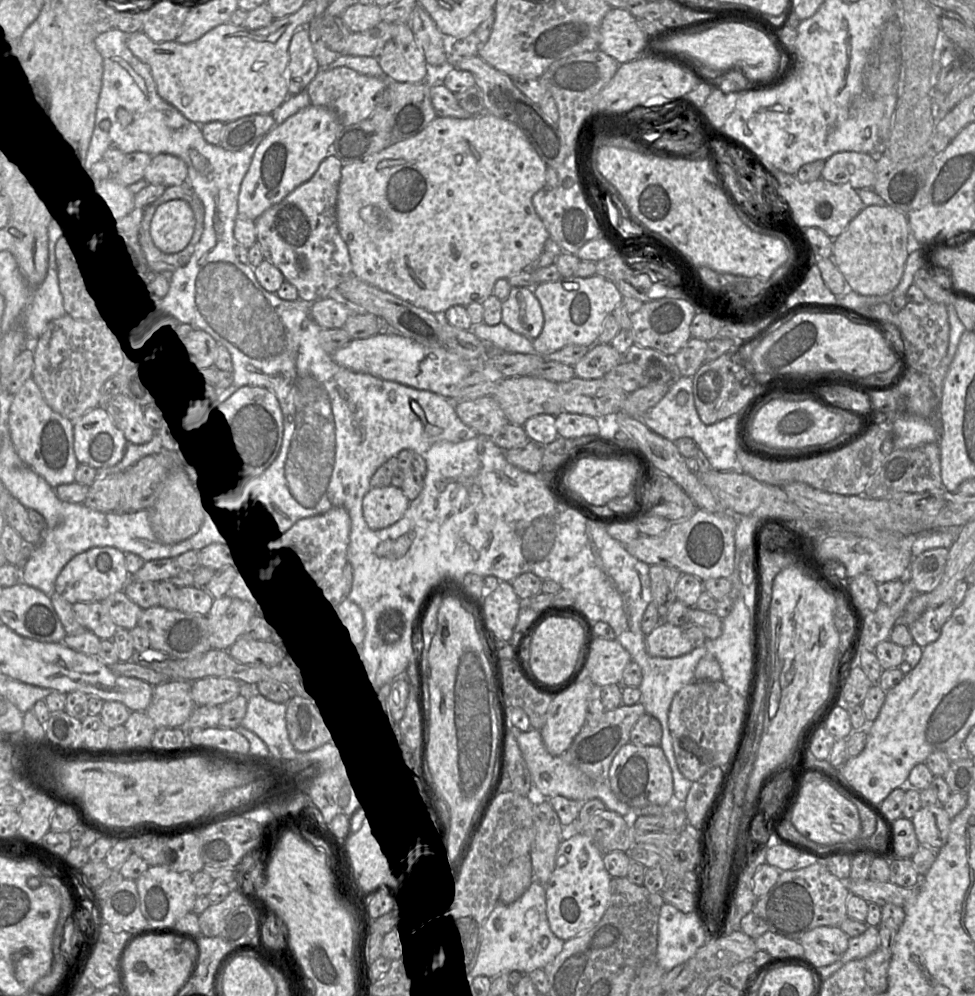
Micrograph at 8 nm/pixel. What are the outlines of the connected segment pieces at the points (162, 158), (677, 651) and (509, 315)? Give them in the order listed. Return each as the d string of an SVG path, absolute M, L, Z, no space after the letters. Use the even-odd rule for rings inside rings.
M158 154L152 156L143 179L147 184L169 187L185 183L187 175L187 165L181 158L171 154Z
M661 622L645 636L646 651L653 657L674 658L689 653L694 646L679 626Z
M512 287L501 310L501 322L515 333L533 341L542 332L544 316L532 288Z

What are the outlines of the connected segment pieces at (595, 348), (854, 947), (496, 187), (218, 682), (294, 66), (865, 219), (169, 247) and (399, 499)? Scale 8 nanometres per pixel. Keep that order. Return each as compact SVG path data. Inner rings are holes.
M596 342L574 366L574 373L580 379L601 379L622 361L623 355L610 344Z
M867 926L864 933L857 937L849 937L848 948L843 956L836 962L825 967L818 967L826 980L845 963L864 958L873 953L879 947L879 931L878 927Z
M487 112L463 119L437 116L417 135L392 142L378 153L342 167L337 199L337 224L339 233L347 244L351 275L435 315L443 315L453 306L467 307L473 302L483 302L492 295L497 280L519 273L544 251L544 242L549 235L534 209L532 199L544 186L545 180L546 164L515 124Z
M204 677L191 683L196 706L223 705L241 693L241 683L233 678Z
M307 28L298 29L289 44L289 63L286 68L289 96L306 89L320 69Z
M869 206L833 240L832 259L852 291L863 296L882 296L899 284L911 248L907 215L891 206Z
M182 199L169 200L159 205L149 224L149 243L164 254L183 250L195 227L191 206Z
M401 488L370 489L362 501L364 520L371 530L388 528L400 520L409 503Z

